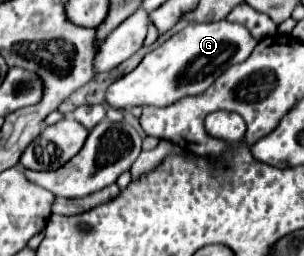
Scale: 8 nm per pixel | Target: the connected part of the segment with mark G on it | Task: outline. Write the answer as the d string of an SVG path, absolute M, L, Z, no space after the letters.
M226 19L216 23L190 23L182 31L172 35L168 41L164 41L160 47L150 51L134 71L130 71L128 75L124 75L108 87L108 107L166 107L182 97L204 93L230 65L248 59L256 43L258 41L250 35L250 31L244 25L230 23Z

